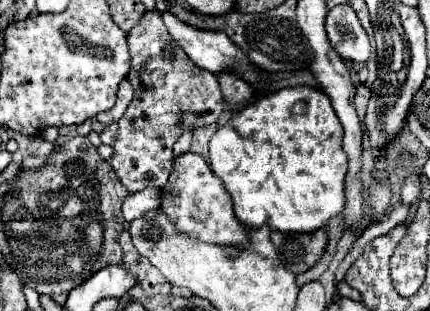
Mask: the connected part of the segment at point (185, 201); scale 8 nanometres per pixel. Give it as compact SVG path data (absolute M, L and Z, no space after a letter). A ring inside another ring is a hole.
M182 154L176 158L168 184L162 188L162 208L166 216L176 224L176 230L196 240L220 244L220 246L244 246L248 244L246 228L236 220L232 210L232 198L224 194L224 186L214 176L206 160L198 154Z

